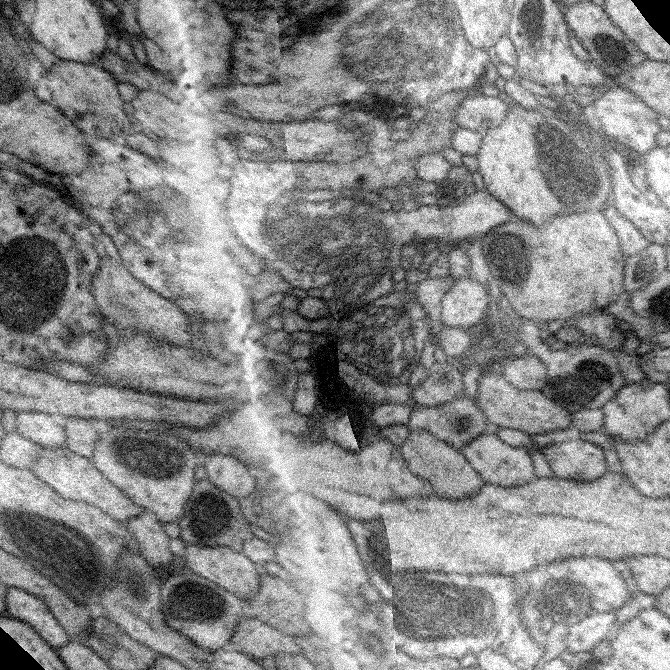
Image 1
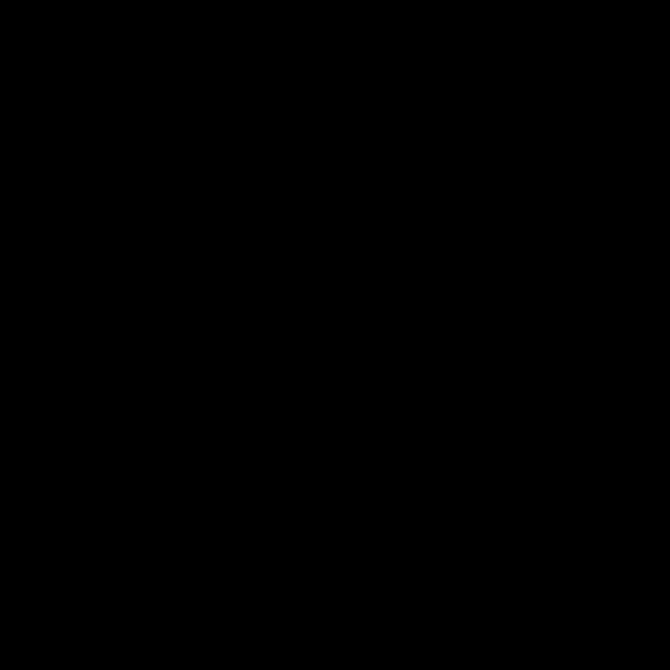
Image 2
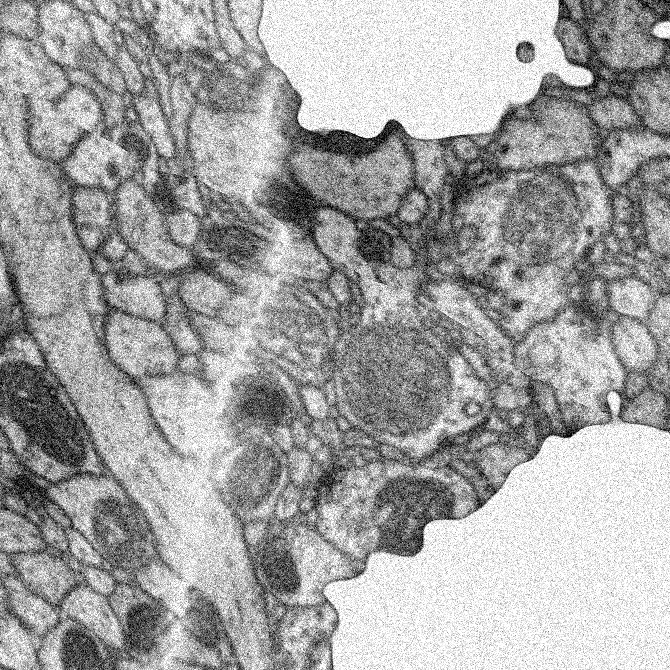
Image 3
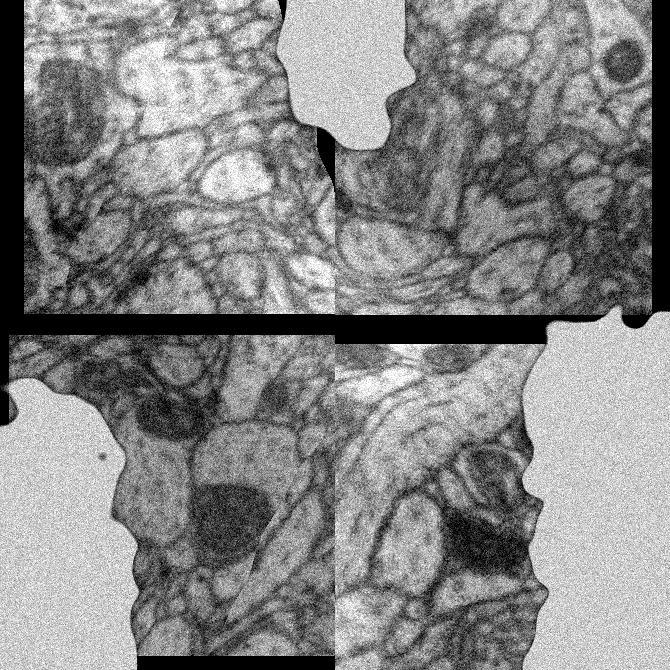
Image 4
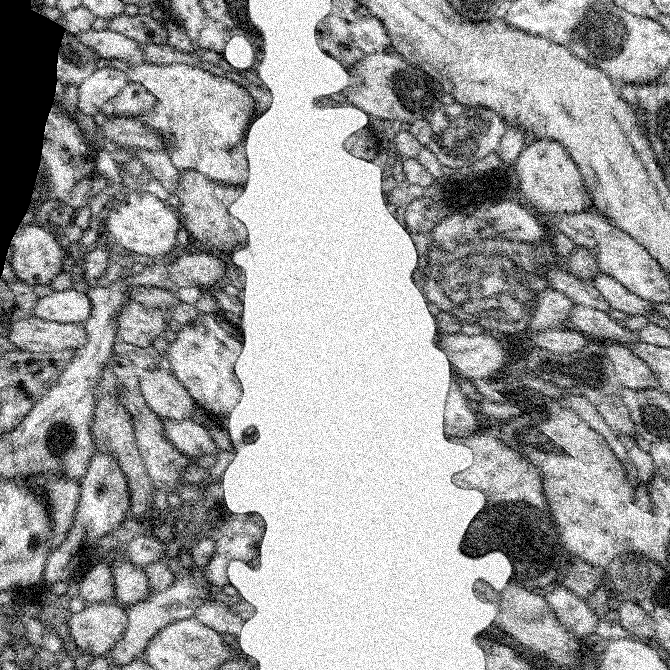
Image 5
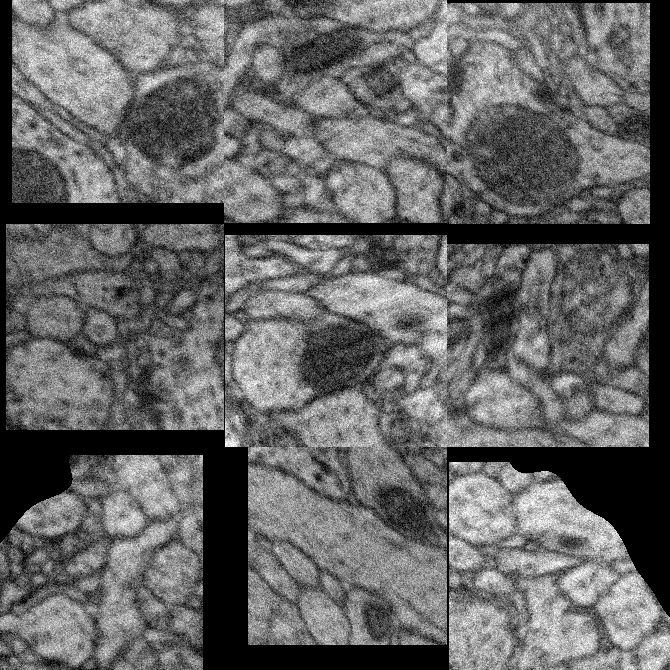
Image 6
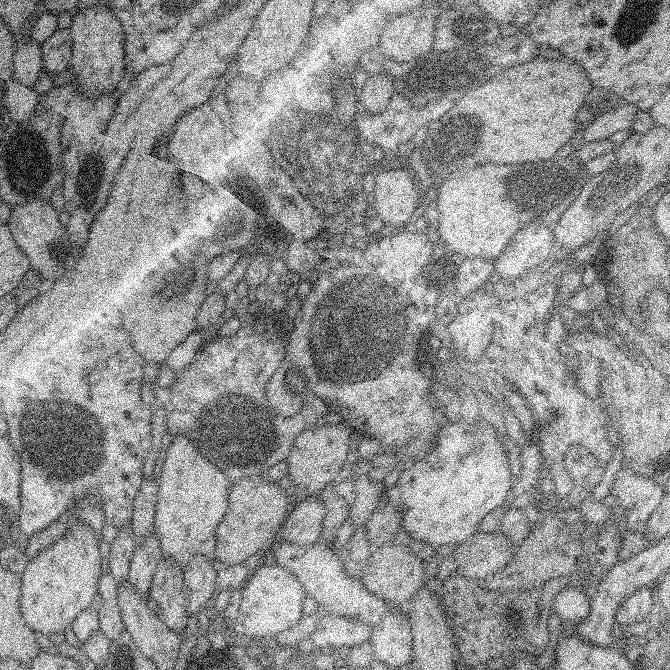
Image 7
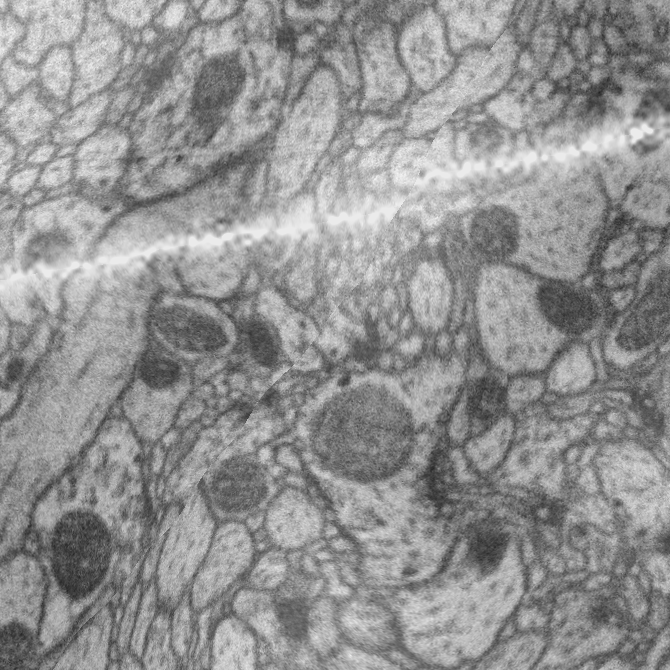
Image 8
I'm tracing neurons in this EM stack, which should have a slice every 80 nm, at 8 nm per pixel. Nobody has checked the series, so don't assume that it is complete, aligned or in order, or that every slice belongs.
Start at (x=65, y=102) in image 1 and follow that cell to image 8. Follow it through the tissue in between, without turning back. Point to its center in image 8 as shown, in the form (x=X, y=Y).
(x=228, y=558)

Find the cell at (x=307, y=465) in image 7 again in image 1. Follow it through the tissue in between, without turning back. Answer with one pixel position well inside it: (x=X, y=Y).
(x=161, y=116)

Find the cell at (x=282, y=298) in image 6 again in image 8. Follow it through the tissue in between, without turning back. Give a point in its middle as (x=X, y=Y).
(x=574, y=372)

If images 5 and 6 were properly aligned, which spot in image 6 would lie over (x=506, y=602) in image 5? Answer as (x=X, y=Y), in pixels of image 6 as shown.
(x=407, y=313)

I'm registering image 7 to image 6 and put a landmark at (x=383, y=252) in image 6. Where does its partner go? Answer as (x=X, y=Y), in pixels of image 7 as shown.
(x=612, y=256)

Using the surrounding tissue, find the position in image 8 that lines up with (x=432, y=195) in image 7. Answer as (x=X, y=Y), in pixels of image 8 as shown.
(x=472, y=294)

